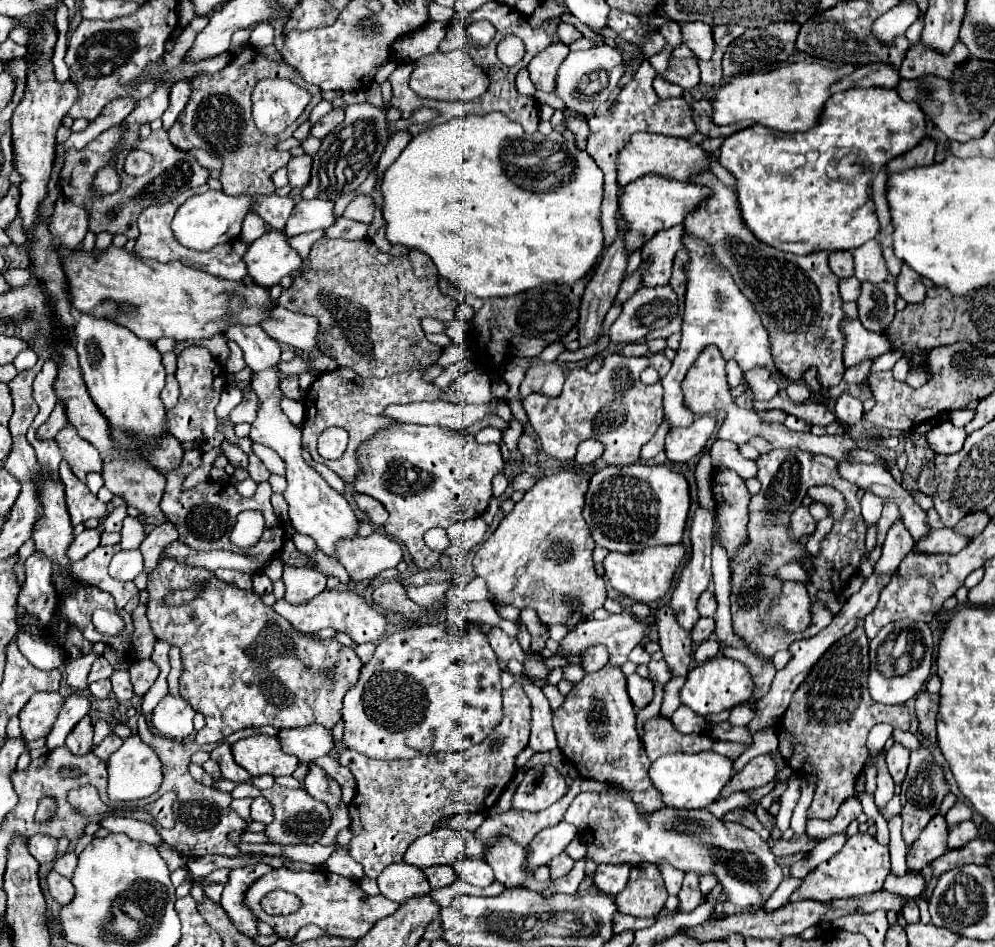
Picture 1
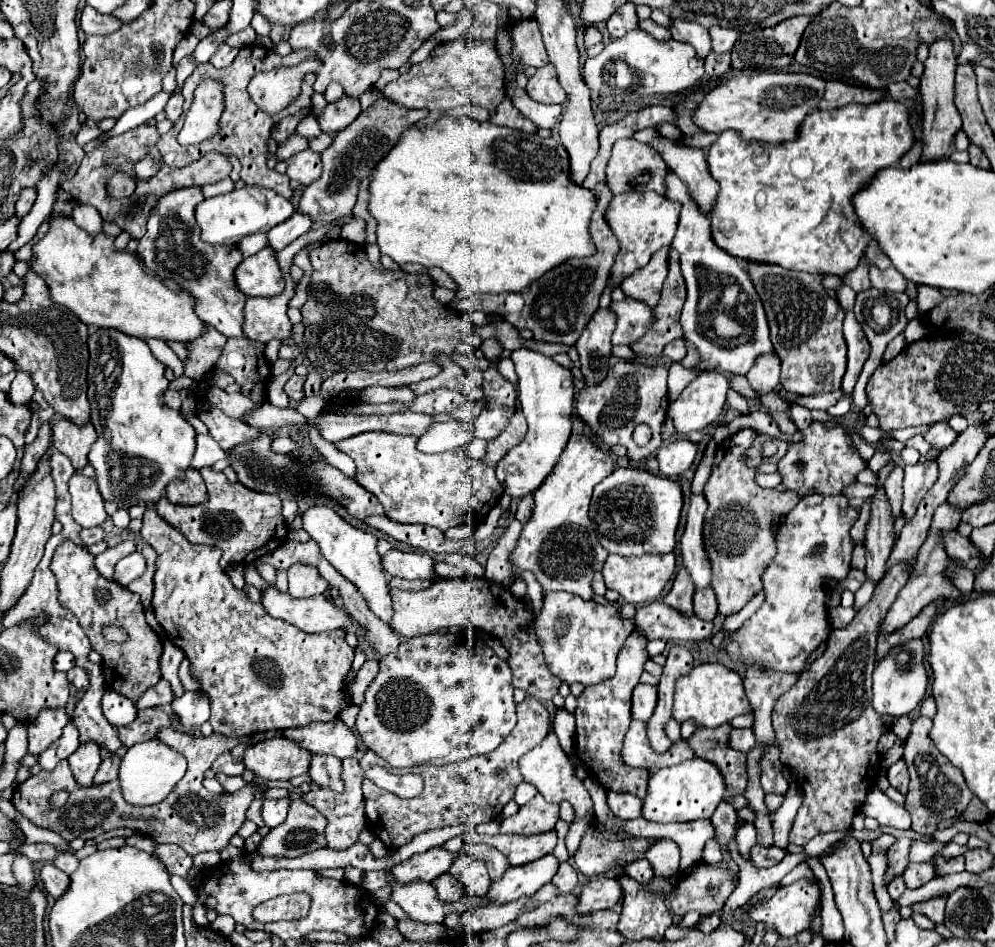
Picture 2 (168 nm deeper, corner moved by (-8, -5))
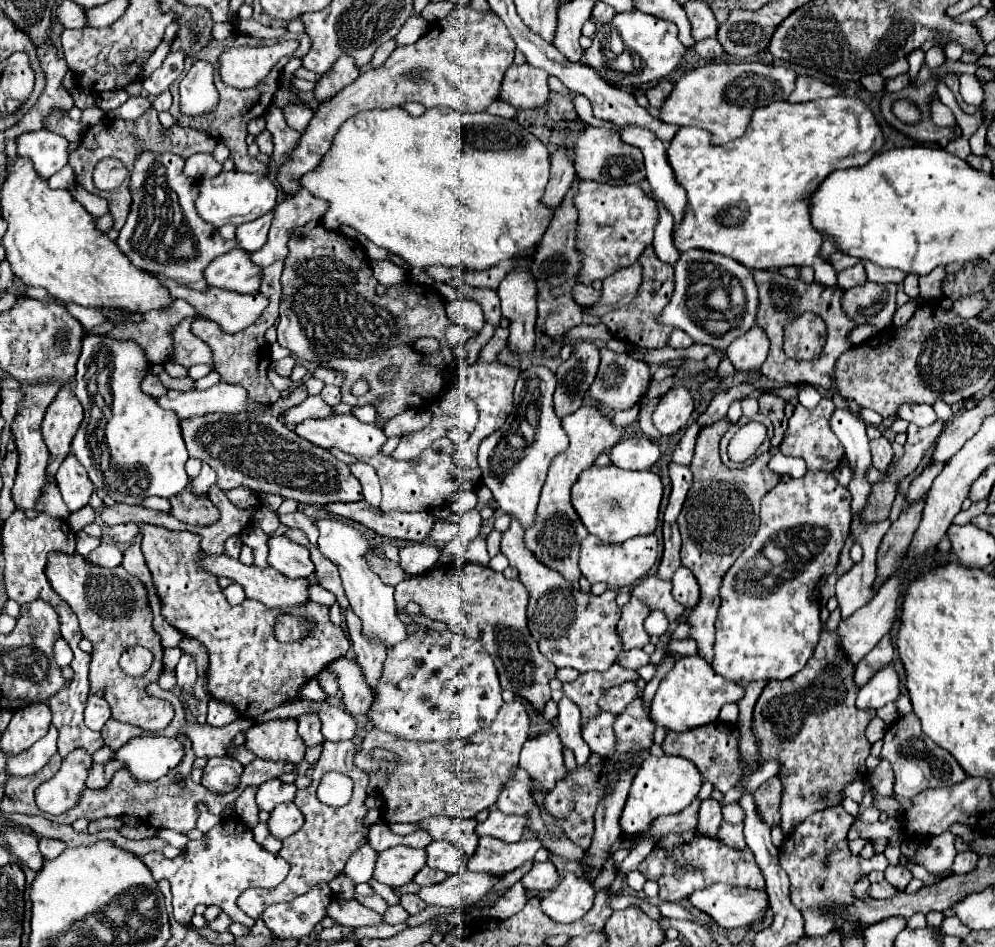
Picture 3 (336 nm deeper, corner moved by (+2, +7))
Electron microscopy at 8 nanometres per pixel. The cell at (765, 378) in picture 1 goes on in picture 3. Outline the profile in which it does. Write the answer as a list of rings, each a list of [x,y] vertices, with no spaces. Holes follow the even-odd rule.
[[[754,325],[746,335],[740,335],[738,339],[734,339],[734,343],[730,343],[730,347],[726,349],[726,357],[732,361],[736,371],[750,373],[762,367],[762,363],[768,357],[768,351],[770,341],[766,331]]]

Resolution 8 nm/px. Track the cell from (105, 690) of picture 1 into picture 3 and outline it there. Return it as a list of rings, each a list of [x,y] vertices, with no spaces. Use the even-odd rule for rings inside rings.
[[[104,691],[88,697],[88,707],[84,711],[84,723],[92,731],[100,731],[104,723],[110,719],[110,705],[104,699]]]

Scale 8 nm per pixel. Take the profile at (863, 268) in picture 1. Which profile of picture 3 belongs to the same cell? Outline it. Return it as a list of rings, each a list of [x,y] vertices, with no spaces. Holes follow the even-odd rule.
[[[864,261],[864,267],[866,267],[866,273],[868,273],[868,281],[874,281],[874,283],[896,283],[896,285],[900,285],[906,277],[906,273],[902,273],[898,269],[876,267],[870,261]]]

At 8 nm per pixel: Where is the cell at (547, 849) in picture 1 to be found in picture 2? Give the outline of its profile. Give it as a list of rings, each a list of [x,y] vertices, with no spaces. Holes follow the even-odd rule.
[[[548,853],[532,863],[526,863],[524,867],[510,867],[504,877],[496,883],[492,883],[488,891],[488,903],[508,903],[524,895],[536,893],[542,885],[552,881],[554,873],[558,871],[560,861],[554,853]]]

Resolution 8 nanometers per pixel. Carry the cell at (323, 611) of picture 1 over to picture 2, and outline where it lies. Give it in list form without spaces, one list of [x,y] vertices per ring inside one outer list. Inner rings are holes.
[[[268,587],[262,591],[262,605],[272,617],[284,619],[304,633],[322,633],[332,629],[348,631],[354,625],[352,617],[326,595],[296,599],[288,593],[276,591],[276,587]]]

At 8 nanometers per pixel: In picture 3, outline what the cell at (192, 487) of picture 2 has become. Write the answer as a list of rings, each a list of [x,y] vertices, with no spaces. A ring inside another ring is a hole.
[[[190,485],[176,497],[170,499],[172,511],[176,519],[188,525],[212,525],[218,521],[218,509],[212,505],[208,497],[194,497],[190,493]]]

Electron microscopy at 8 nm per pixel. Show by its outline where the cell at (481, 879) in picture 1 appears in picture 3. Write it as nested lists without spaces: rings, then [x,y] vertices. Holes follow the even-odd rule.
[[[432,841],[426,847],[426,865],[452,875],[452,873],[458,873],[458,869],[466,865],[466,855],[458,851],[452,843]]]

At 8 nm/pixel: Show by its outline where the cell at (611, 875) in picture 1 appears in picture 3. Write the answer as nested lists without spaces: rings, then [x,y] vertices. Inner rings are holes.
[[[566,873],[554,889],[540,899],[542,913],[558,923],[572,923],[584,917],[594,903],[592,883],[576,873]]]

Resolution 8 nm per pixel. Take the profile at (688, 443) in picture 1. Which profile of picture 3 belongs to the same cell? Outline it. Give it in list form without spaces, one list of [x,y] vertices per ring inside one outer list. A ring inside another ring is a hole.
[[[644,435],[628,437],[610,449],[610,463],[622,469],[650,469],[660,459],[658,443]]]

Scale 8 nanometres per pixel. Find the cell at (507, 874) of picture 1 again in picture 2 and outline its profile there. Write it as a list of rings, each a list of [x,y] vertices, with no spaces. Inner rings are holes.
[[[464,845],[462,851],[476,857],[476,859],[482,859],[488,867],[492,881],[500,879],[500,875],[504,875],[504,871],[508,869],[508,857],[490,845]]]

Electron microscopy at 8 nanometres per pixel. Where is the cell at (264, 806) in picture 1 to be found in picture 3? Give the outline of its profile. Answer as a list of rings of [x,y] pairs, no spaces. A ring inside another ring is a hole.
[[[270,779],[258,787],[256,803],[262,811],[272,811],[280,803],[290,803],[296,795],[294,783],[282,783],[280,779]]]

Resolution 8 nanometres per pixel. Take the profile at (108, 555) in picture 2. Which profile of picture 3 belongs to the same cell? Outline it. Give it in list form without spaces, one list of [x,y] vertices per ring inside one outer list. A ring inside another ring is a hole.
[[[134,523],[128,525],[112,525],[110,527],[110,537],[114,543],[130,543],[134,537],[140,533],[140,527]]]

